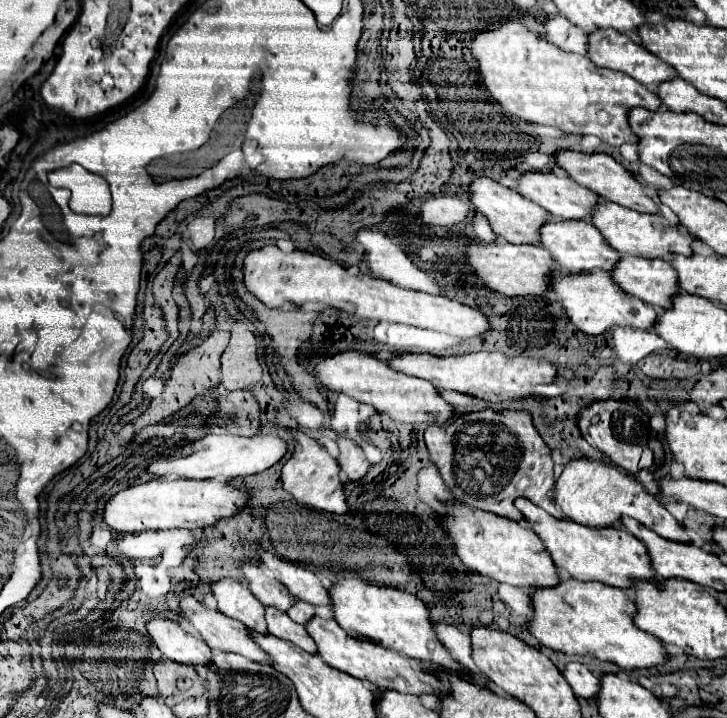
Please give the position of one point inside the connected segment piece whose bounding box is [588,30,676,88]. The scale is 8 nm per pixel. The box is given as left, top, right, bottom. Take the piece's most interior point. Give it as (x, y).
(606, 48)

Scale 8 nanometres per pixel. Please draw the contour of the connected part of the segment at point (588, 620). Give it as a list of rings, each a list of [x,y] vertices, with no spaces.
[[[562,576],[560,586],[552,586],[552,590],[532,590],[530,602],[532,602],[532,616],[528,618],[528,632],[546,648],[552,648],[568,656],[594,654],[598,660],[614,662],[624,670],[652,668],[664,664],[666,660],[666,652],[660,646],[660,640],[656,640],[652,634],[642,632],[632,624],[632,616],[636,608],[632,598],[626,594],[626,590],[604,586],[600,582],[576,582],[574,578]]]

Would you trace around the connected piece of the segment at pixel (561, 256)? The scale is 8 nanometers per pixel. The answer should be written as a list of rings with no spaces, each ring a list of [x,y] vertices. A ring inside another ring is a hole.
[[[548,220],[540,226],[540,246],[552,252],[554,262],[566,272],[592,272],[604,270],[610,272],[618,260],[618,252],[612,250],[602,238],[600,230],[590,220],[572,220],[572,222],[556,222]]]

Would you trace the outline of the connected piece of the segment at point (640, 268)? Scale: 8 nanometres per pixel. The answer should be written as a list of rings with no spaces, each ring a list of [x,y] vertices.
[[[620,254],[620,262],[610,276],[628,294],[660,308],[670,306],[670,296],[678,292],[676,270],[662,258],[632,258],[630,254]]]

